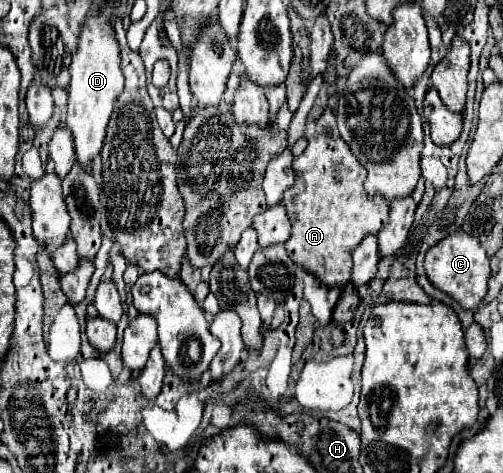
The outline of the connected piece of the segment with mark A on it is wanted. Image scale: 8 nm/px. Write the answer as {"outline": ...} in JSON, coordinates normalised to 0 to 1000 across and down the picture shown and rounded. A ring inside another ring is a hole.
{"outline":[[[648,226],[644,239],[628,252],[628,273],[612,290],[612,311],[600,328],[584,332],[581,362],[588,370],[588,387],[565,408],[565,438],[573,442],[573,459],[581,467],[581,497],[569,510],[569,531],[581,543],[581,552],[600,560],[620,581],[636,586],[644,603],[684,607],[696,594],[700,577],[700,531],[728,497],[751,493],[759,484],[763,467],[771,467],[775,429],[763,425],[759,412],[728,408],[724,400],[728,366],[708,328],[692,315],[688,298],[680,298],[668,268],[668,247],[656,226]]]}

